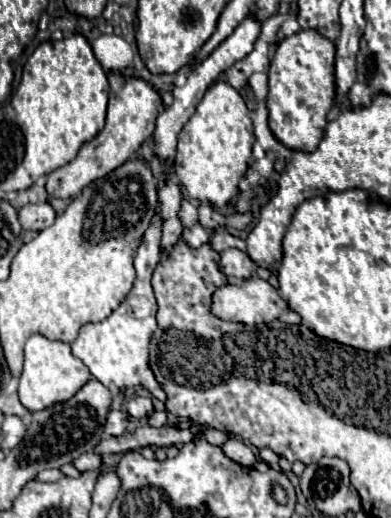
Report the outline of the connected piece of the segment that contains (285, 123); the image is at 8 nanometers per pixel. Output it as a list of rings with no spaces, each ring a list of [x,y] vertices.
[[[303,29],[291,37],[279,41],[275,57],[269,67],[269,129],[273,135],[293,151],[315,151],[323,139],[327,125],[327,111],[335,103],[335,43]]]

